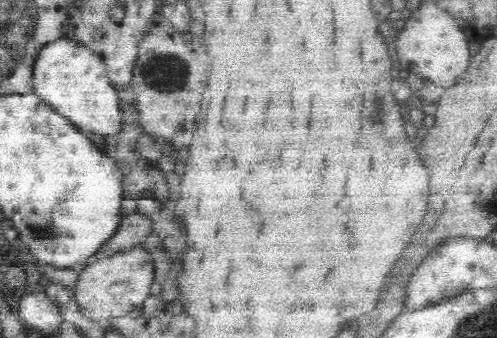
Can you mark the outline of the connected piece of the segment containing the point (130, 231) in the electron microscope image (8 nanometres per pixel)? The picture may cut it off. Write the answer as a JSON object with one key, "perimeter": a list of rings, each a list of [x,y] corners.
{"perimeter":[[[136,211],[131,215],[125,215],[116,235],[113,235],[113,239],[109,243],[105,243],[104,248],[97,255],[97,259],[104,259],[113,255],[114,252],[144,243],[152,231],[152,220],[145,214]]]}

